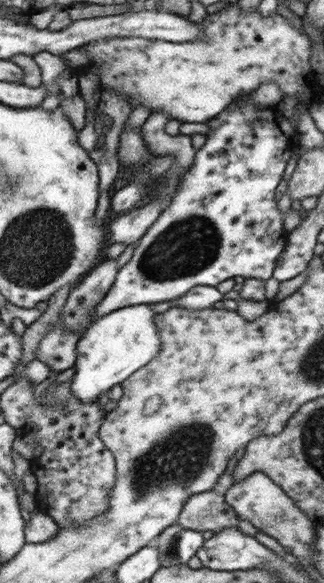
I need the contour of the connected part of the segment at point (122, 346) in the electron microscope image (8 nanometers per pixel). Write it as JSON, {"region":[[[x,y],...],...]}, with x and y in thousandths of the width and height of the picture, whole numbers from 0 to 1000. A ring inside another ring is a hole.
{"region":[[[435,521],[373,528],[287,549],[241,585],[222,672],[253,688],[287,691],[306,678],[318,678],[318,671],[380,659],[426,633],[460,624],[497,595],[478,557],[481,540],[463,521]]]}

